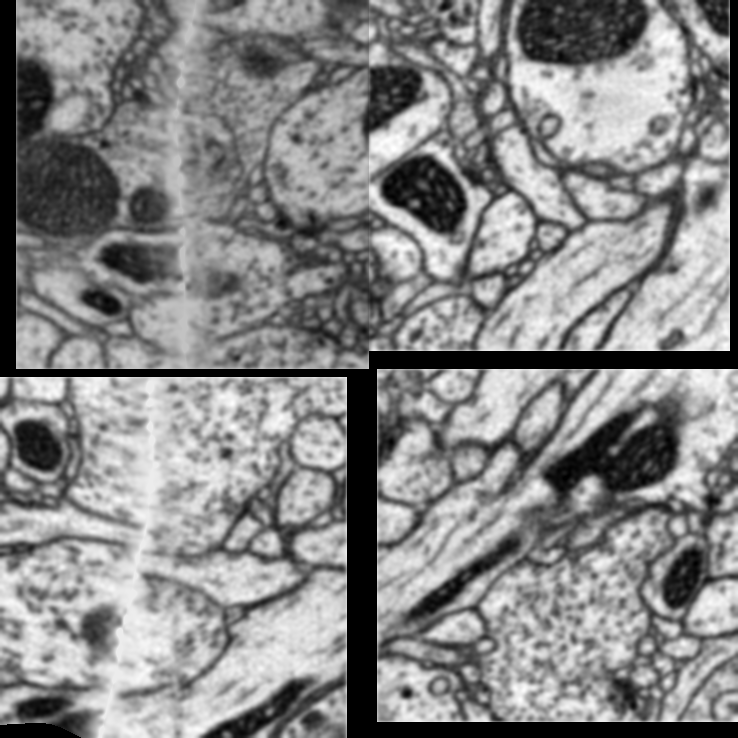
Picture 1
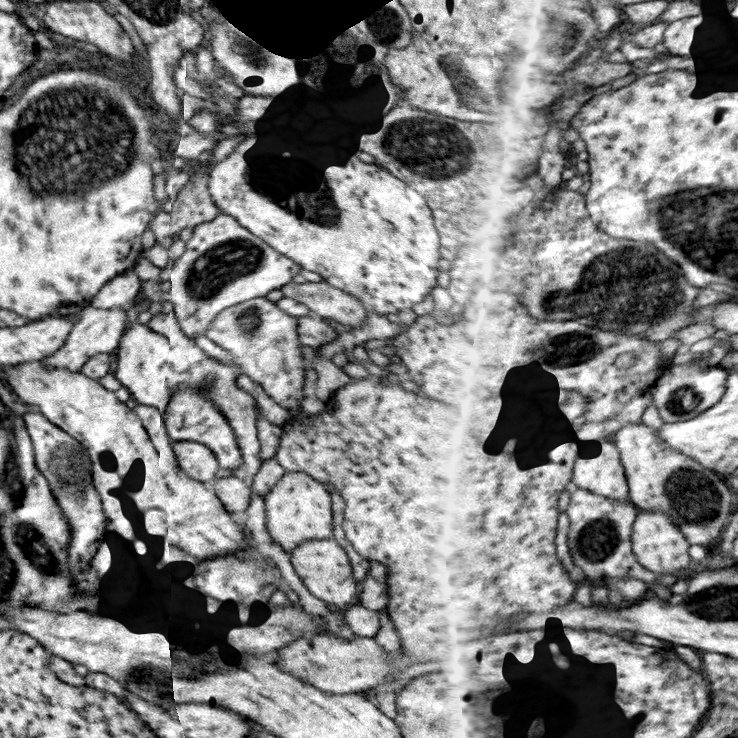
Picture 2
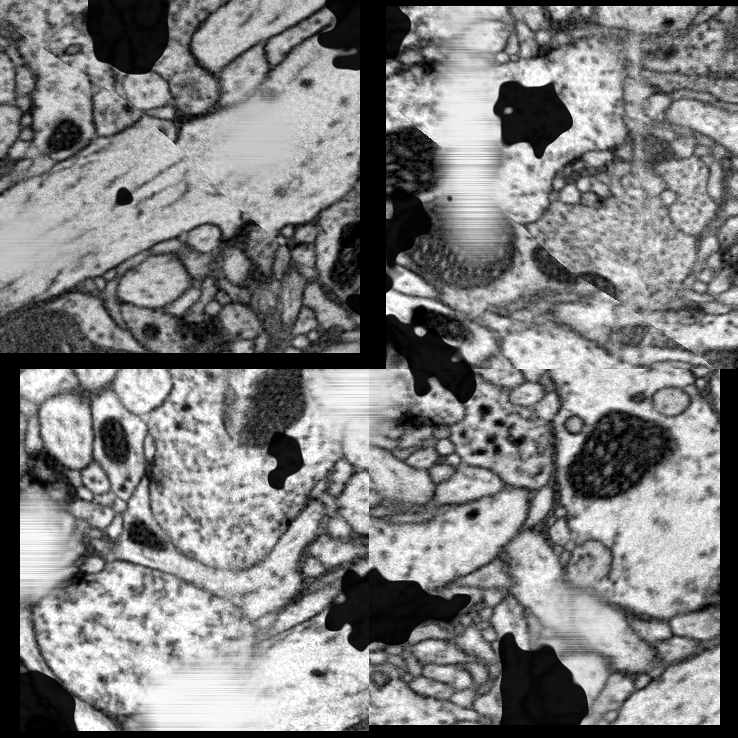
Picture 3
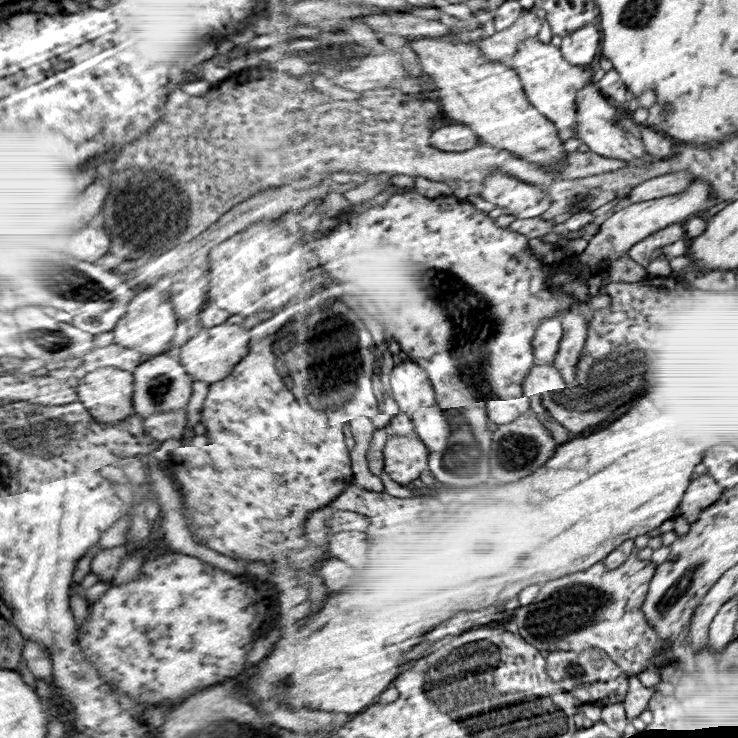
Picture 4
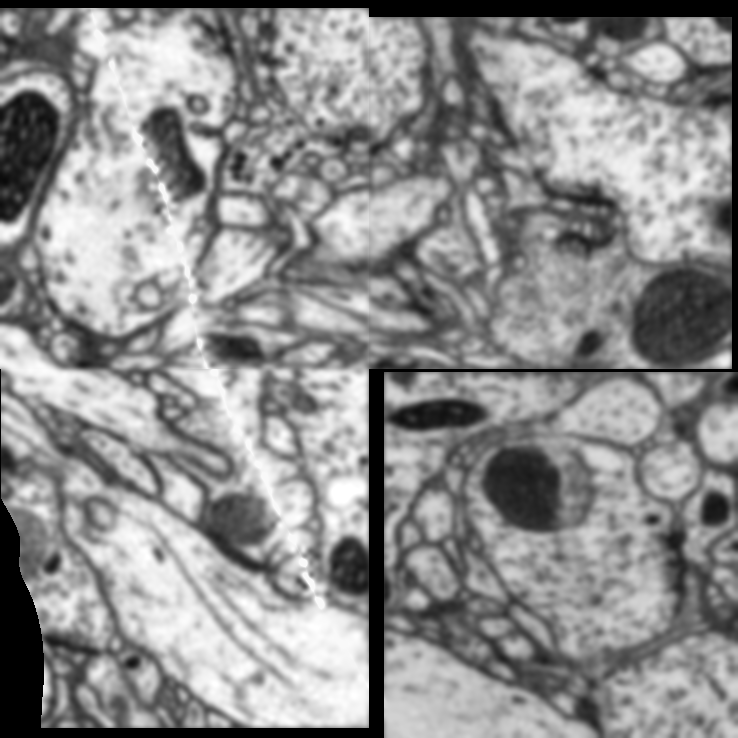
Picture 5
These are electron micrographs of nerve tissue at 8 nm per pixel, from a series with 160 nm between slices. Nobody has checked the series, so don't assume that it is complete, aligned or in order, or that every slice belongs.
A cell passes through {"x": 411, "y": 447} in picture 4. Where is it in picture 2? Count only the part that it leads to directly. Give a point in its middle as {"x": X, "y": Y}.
{"x": 324, "y": 570}

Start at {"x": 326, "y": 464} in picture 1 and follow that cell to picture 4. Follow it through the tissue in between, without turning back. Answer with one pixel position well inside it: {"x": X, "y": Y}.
{"x": 412, "y": 391}

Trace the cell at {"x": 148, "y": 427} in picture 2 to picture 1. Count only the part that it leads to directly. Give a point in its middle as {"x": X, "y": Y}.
{"x": 488, "y": 291}

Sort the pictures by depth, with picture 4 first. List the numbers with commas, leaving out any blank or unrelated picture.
4, 5, 3, 1, 2

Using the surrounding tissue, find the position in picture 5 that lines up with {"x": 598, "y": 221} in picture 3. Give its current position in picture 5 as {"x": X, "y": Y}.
{"x": 584, "y": 273}

